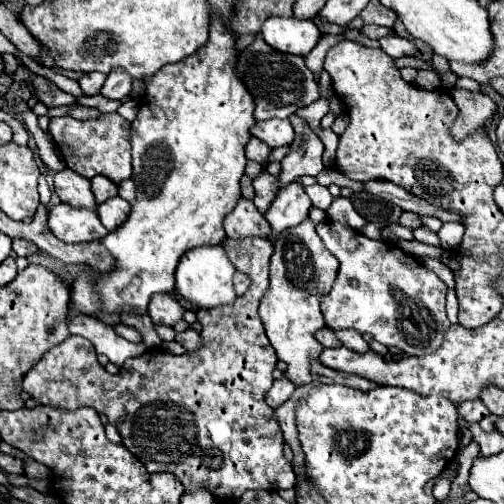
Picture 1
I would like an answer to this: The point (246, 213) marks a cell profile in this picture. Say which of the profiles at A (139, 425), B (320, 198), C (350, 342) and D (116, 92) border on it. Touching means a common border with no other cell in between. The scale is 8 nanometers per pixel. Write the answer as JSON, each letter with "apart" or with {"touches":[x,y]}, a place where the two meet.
{"A":{"touches":[246,237]},"B":"apart","C":"apart","D":"apart"}

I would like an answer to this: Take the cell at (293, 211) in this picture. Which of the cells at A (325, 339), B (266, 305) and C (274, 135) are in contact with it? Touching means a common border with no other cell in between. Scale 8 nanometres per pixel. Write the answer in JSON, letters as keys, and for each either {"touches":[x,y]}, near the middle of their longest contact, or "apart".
{"A":"apart","B":{"touches":[290,227]},"C":"apart"}

